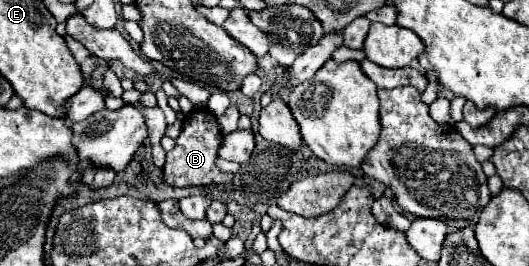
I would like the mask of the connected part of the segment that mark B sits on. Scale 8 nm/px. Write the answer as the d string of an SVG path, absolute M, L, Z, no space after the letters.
M198 107L190 111L188 117L184 119L182 133L176 139L176 147L166 153L166 165L162 167L164 181L172 187L190 187L190 185L208 187L208 185L218 185L218 183L230 183L234 179L234 173L224 173L216 167L220 143L222 143L222 133L210 109Z

